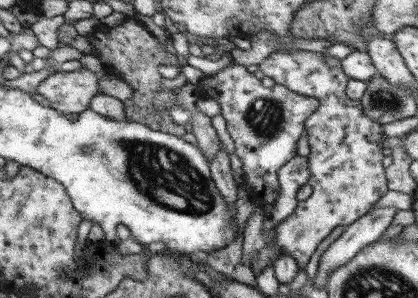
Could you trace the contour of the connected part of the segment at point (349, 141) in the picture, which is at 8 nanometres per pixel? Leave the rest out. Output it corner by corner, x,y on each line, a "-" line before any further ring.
274,51
264,58
258,69
275,84
295,94
318,99
319,103
313,115
303,124
309,146
307,184
312,194
298,201
294,210
274,225
273,240
267,239
266,245
258,250
257,260
250,263
255,277
265,269
268,258
274,260
282,251
292,255
298,270
304,269
311,253
333,228
344,228
363,216
387,191
383,144
386,136
382,125
364,116
360,101
350,100
344,94
349,79
344,76
339,60
328,58
324,62
324,52

